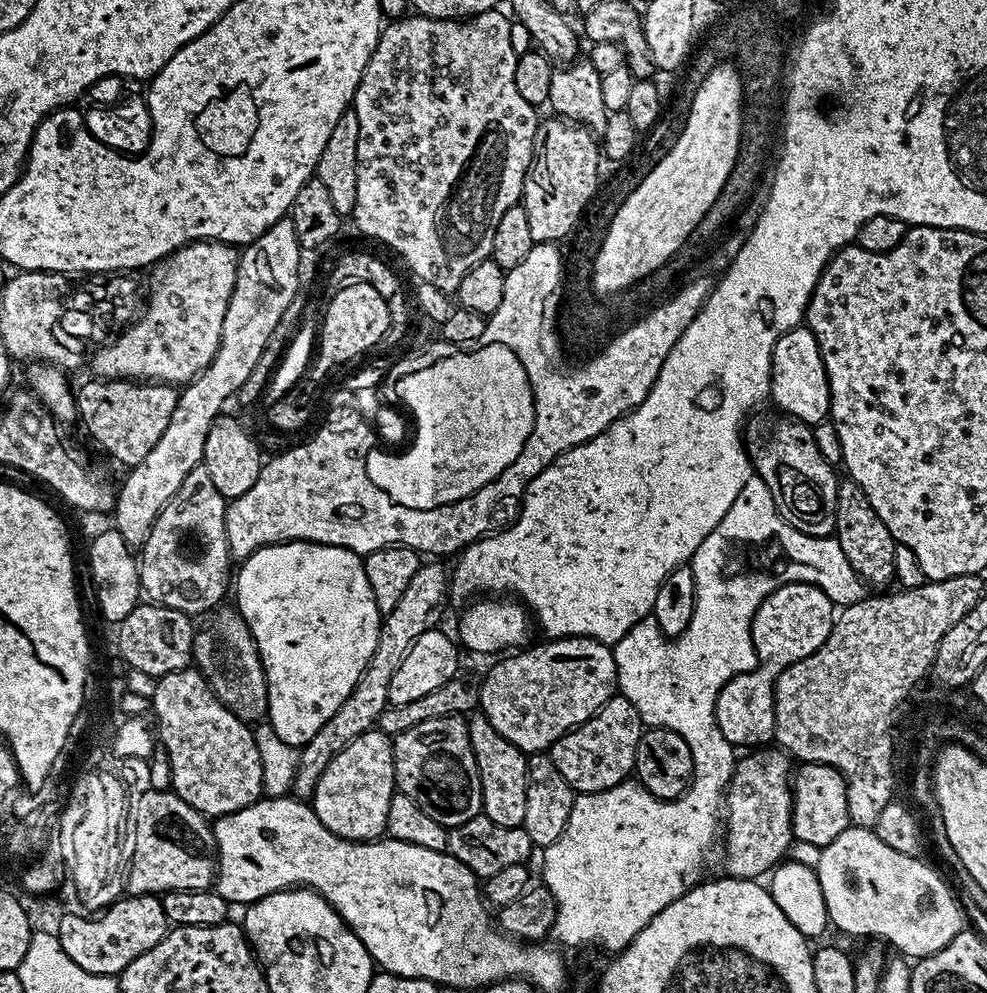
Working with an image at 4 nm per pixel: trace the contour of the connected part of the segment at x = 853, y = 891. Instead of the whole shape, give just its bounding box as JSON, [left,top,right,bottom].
[816,825,964,960]

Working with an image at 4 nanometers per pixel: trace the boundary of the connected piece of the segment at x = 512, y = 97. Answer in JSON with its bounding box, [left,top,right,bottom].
[351,10,537,294]

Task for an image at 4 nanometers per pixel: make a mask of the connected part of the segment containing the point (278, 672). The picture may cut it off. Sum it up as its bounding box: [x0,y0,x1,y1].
[234,540,378,749]

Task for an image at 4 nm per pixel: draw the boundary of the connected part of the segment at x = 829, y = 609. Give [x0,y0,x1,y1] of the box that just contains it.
[715,581,836,748]

